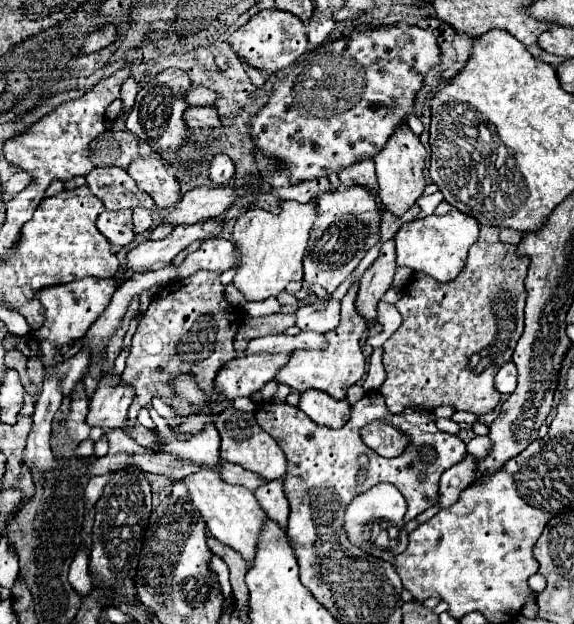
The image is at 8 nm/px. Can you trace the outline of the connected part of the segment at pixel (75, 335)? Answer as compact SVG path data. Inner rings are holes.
M83 278L83 280L75 280L75 282L69 282L69 284L61 284L61 286L41 290L37 294L37 298L45 306L47 318L45 318L43 328L39 328L37 332L31 332L33 338L37 338L39 342L41 340L53 340L53 344L57 344L57 346L83 338L85 332L89 330L89 326L107 308L115 290L117 290L117 282L113 282L113 280L93 280L93 278Z

